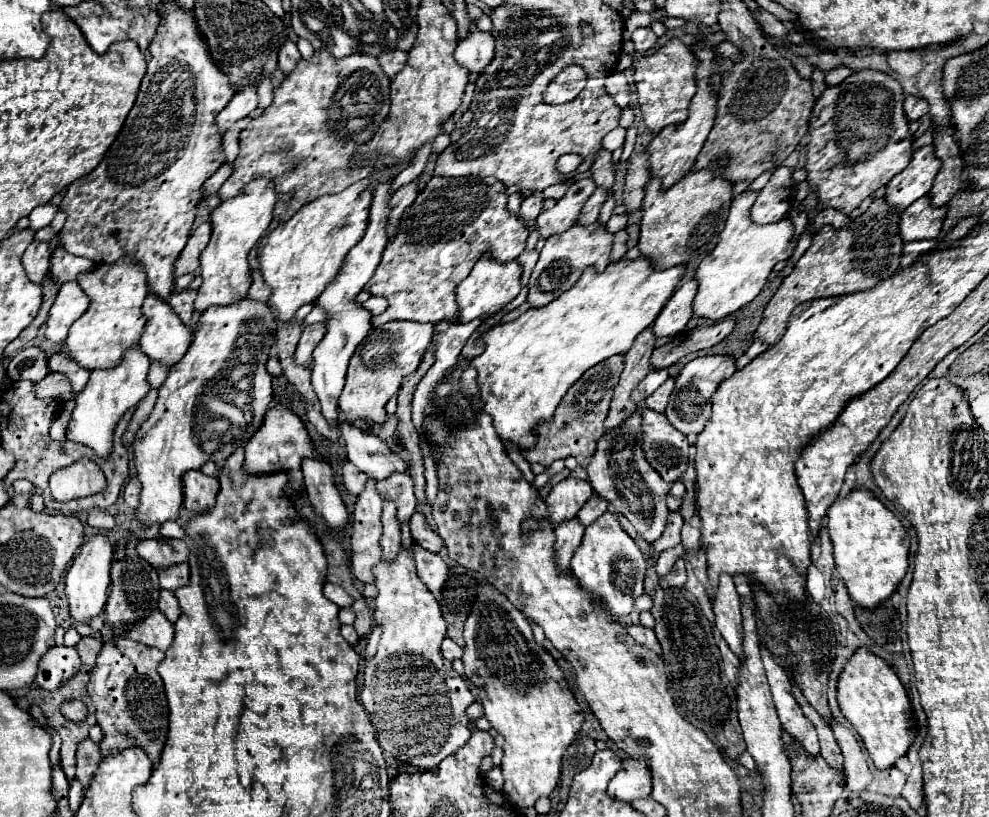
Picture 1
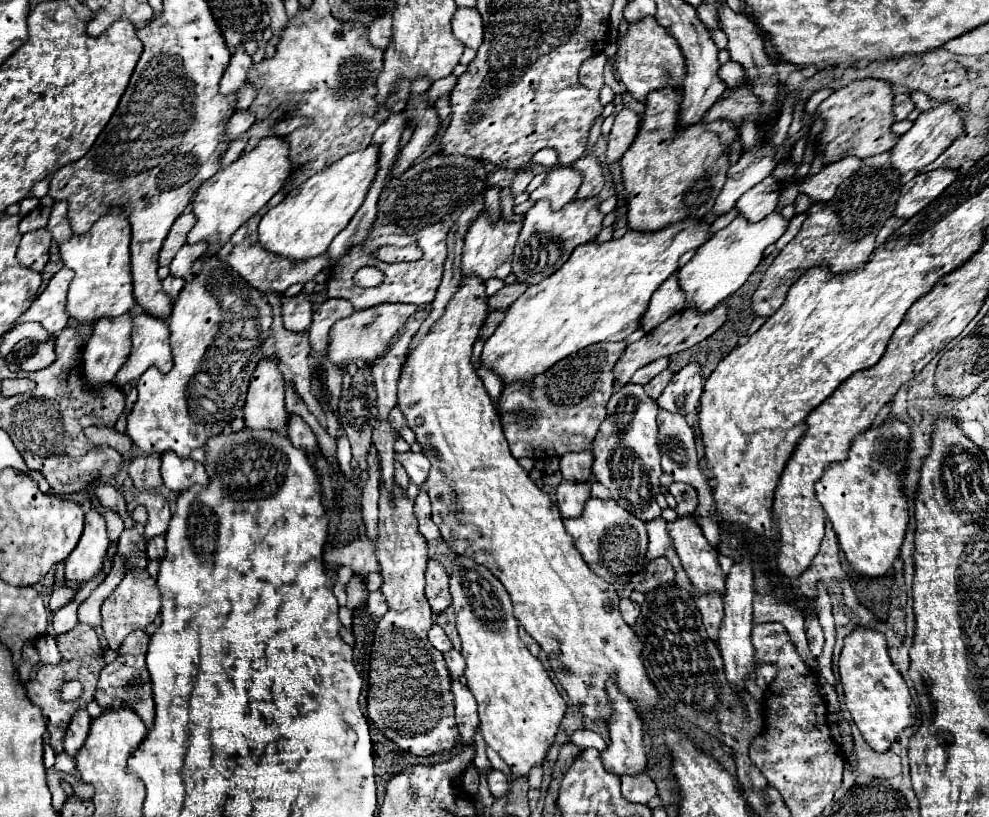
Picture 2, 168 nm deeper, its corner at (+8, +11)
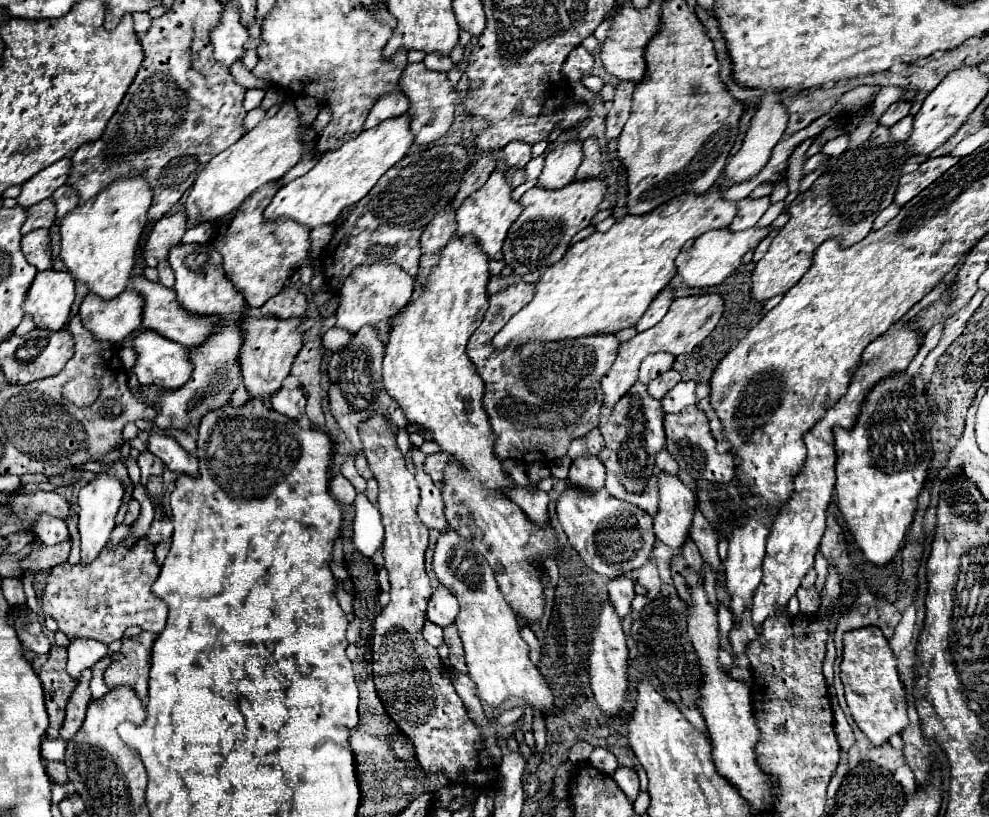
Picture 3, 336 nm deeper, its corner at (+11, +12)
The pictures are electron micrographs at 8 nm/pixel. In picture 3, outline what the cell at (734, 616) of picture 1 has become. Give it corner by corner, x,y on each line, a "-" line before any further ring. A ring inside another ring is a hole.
662,472
658,476
658,486
660,502
658,514
654,516
654,534
674,552
678,552
690,538
696,498
690,488
686,488
678,476
672,474

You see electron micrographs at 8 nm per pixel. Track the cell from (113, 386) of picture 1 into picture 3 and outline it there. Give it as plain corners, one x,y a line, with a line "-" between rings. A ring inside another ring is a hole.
132,290
116,296
108,304
96,300
96,296
86,296
80,306
80,316
96,340
120,348
124,338
140,328
140,298

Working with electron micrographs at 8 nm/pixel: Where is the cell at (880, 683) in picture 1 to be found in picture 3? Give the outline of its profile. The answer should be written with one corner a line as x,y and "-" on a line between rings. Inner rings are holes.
864,626
844,634
840,680
844,684
846,702
856,726
868,736
874,746
888,742
890,736
900,734
908,726
906,696
898,678
896,658
880,628

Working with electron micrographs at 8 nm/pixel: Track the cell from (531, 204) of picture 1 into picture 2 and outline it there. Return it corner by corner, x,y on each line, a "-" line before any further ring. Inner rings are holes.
527,169
517,171
517,173
515,173
515,177
513,177
513,183
511,183
511,191
513,191
513,195
523,193
531,179
533,179
533,171
527,171

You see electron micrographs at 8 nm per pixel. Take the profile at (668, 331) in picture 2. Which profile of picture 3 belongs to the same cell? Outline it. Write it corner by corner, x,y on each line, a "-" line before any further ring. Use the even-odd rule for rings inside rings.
718,294
676,298
672,302
668,314
656,326
636,334
628,342
622,342
616,362
612,364
612,368
602,378
604,404
608,406
608,410
612,410
616,400
620,400
620,396
624,396
624,392
628,392
628,388
632,388
632,384
638,380
638,368
640,368
640,364
646,356
656,354
656,352
668,352
668,354
674,354
674,356
688,354
696,344
700,344
716,328
716,324
720,322
722,312
724,312
724,302

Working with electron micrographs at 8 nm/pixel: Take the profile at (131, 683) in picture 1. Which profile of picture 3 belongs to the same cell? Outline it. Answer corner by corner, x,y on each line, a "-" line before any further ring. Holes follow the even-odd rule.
140,632
138,636
126,640
120,648
122,660
112,662
104,672
106,686
118,688
128,686
146,704
148,700
148,672
150,672
150,650
156,634

